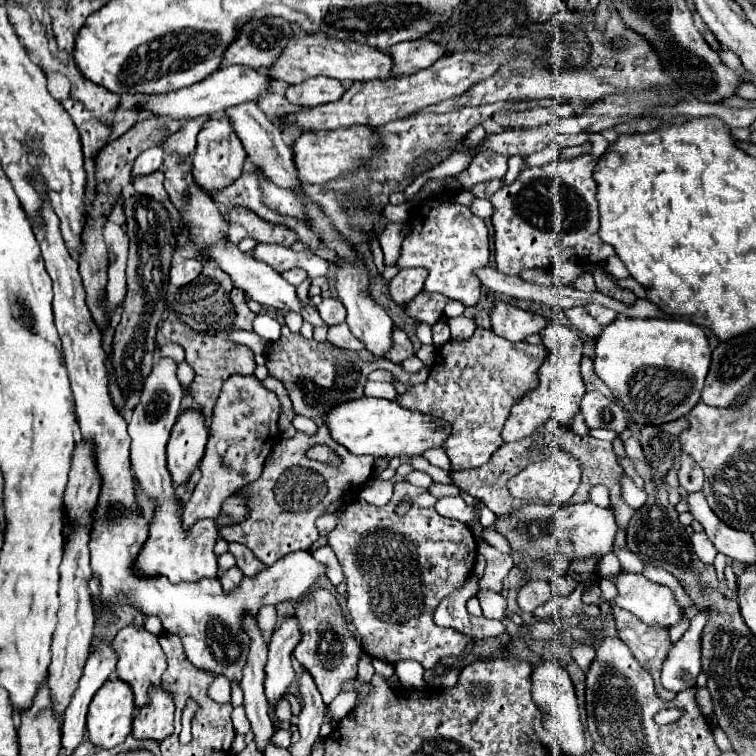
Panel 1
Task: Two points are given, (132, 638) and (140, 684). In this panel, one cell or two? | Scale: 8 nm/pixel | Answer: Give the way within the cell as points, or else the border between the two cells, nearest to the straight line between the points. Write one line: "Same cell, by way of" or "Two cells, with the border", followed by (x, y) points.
Same cell, by way of (143, 666)

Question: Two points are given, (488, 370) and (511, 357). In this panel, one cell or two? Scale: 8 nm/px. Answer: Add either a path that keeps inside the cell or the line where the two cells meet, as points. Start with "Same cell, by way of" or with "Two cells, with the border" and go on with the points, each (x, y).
Same cell, by way of (514, 360)

